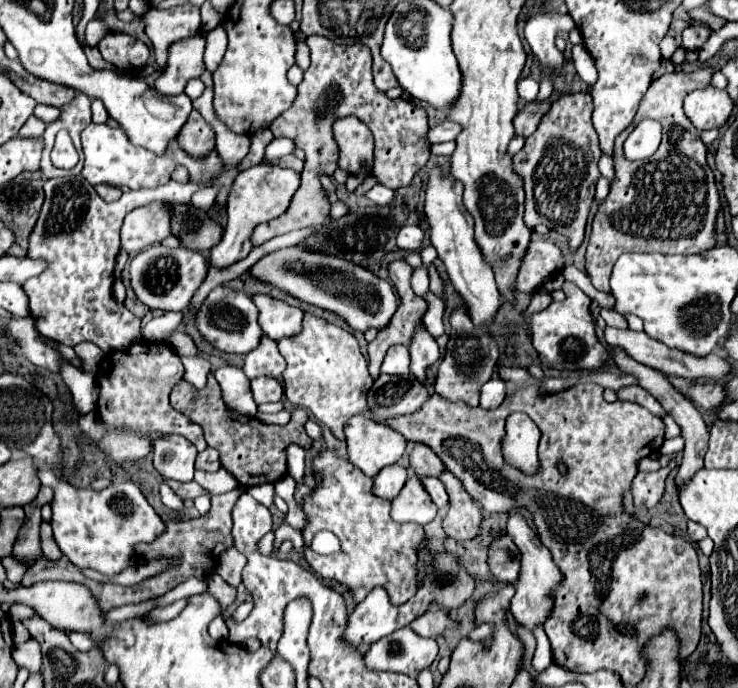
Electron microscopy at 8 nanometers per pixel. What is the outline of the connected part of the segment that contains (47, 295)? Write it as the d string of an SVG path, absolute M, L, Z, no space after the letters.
M81 175L47 179L45 203L35 231L29 237L29 257L47 259L49 267L39 277L23 283L39 335L71 347L81 341L91 341L103 351L117 351L135 343L141 337L141 319L129 309L119 309L111 295L123 217L127 211L157 199L189 203L191 195L199 189L201 185L197 183L183 185L171 181L155 189L130 190L119 201L105 203Z

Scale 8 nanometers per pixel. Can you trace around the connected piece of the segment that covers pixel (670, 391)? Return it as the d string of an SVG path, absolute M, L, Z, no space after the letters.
M611 347L611 351L613 351L613 361L615 361L615 365L619 367L619 371L625 373L625 375L633 375L633 377L639 381L639 385L641 385L643 389L647 389L647 391L663 405L663 409L675 419L675 423L681 427L681 437L685 439L685 449L683 449L683 461L681 461L681 465L679 465L677 477L675 477L675 485L681 487L681 483L685 483L685 479L691 479L691 477L703 467L703 457L705 457L705 453L707 453L709 429L707 429L701 413L695 409L695 405L693 405L689 399L685 399L685 397L665 379L665 375L663 375L661 371L657 371L657 369L653 369L653 367L645 367L645 365L637 363L635 359L629 359L629 355L623 355L625 351L617 351L617 347Z

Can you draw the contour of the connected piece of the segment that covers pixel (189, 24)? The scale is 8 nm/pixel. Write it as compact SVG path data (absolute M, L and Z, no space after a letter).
M185 3L171 9L149 9L143 15L145 35L151 39L157 63L165 67L167 59L167 47L183 37L189 37L201 29L199 19L199 7Z

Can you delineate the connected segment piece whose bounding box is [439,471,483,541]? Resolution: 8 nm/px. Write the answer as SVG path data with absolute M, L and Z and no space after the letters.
M443 473L439 477L449 493L451 507L443 519L443 531L447 537L455 541L465 541L465 539L475 539L483 533L483 513L477 507L477 503L469 497L469 493L461 487L459 479L451 473Z

